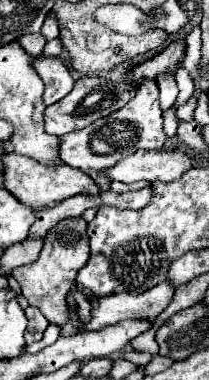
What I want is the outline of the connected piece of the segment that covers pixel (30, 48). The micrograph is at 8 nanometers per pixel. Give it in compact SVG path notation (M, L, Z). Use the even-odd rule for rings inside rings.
M29 34L25 38L19 38L19 42L31 56L37 56L37 54L41 54L41 50L43 50L47 40L41 34Z

